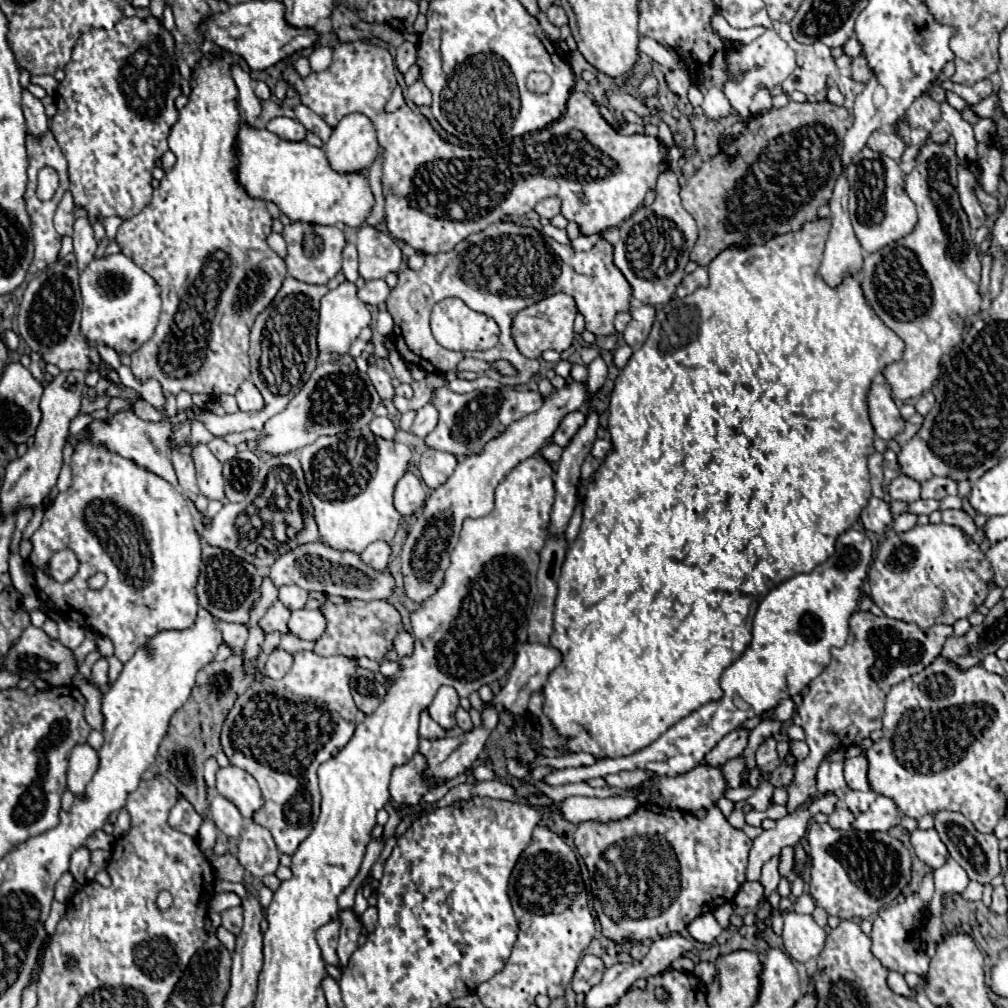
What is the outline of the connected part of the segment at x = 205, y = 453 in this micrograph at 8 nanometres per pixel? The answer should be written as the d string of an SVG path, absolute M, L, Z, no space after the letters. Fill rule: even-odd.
M192 445L192 459L196 465L198 487L208 499L224 499L224 477L222 463L212 455L206 445Z

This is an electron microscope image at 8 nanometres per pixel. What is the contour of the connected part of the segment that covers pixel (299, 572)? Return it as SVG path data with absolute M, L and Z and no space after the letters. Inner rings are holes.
M306 543L306 545L300 545L298 549L292 549L280 555L276 563L270 567L270 579L276 587L292 583L306 591L320 591L320 593L328 593L336 597L362 599L362 601L388 599L396 589L396 581L388 569L376 571L364 565L358 553L338 551L324 543Z

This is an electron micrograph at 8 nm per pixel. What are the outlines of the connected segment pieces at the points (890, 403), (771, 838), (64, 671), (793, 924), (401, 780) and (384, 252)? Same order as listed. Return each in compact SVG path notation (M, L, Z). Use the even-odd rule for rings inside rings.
M876 383L870 387L868 409L870 409L870 419L874 425L874 431L880 439L890 441L898 433L904 431L904 419L886 387L876 385Z
M824 793L822 797L812 797L806 807L798 805L792 813L788 813L786 817L776 821L774 829L762 831L762 835L758 839L754 839L754 845L750 849L748 869L746 869L748 881L758 881L762 865L770 857L778 855L782 847L798 843L804 837L804 833L806 833L808 821L816 813L830 815L834 811L834 807L836 807L836 801L838 801L836 793Z
M30 625L30 627L24 629L22 637L6 653L4 669L22 677L22 679L28 679L28 681L44 679L50 685L70 685L72 675L76 673L78 665L76 665L76 661L72 657L72 651L68 647L64 647L60 641L52 641L42 629Z
M788 913L784 919L782 939L790 957L800 963L806 963L818 957L824 949L826 931L820 925L816 925L812 915Z
M416 753L410 763L394 769L390 783L390 795L394 803L416 805L422 799L422 795L436 783L434 779L424 781L422 777L424 767L426 767L426 759L420 753Z
M362 225L358 229L356 247L360 261L360 277L364 281L386 279L388 273L398 271L402 265L402 251L396 241L370 225Z

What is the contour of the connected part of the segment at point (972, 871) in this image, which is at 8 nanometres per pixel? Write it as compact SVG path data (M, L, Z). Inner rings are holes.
M940 811L940 813L936 813L934 821L936 821L936 831L938 831L940 839L944 841L944 845L950 851L950 857L968 873L968 877L972 881L988 885L988 883L992 883L992 879L996 875L1002 873L996 835L982 835L980 831L974 829L974 825L962 813L954 813L954 811Z

